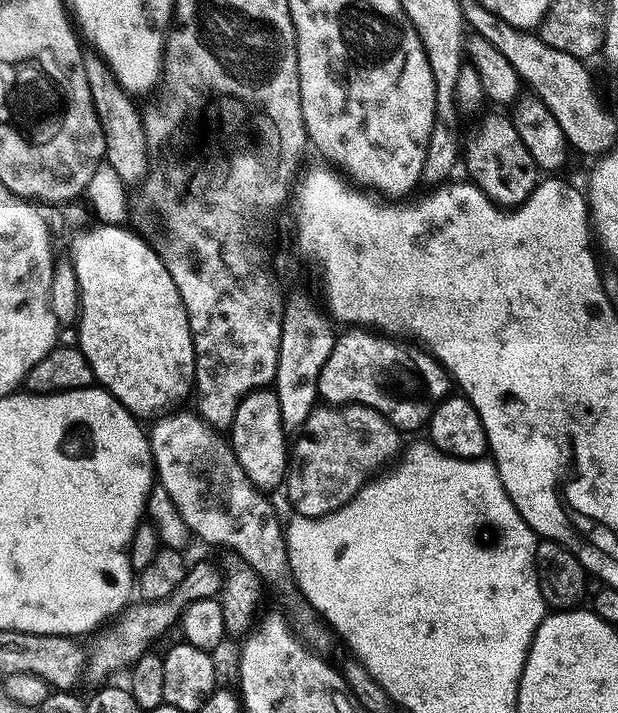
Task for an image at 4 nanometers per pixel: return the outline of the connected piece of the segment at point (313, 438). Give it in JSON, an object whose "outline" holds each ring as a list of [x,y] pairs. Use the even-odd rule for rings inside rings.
{"outline":[[[361,404],[313,408],[290,450],[286,489],[288,500],[296,511],[293,513],[300,518],[316,520],[346,506],[365,484],[383,473],[401,455],[400,439],[400,429],[382,414]]]}

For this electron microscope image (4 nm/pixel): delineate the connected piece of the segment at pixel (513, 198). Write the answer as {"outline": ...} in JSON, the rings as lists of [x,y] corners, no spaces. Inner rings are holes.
{"outline":[[[492,112],[484,116],[472,129],[467,129],[462,144],[462,168],[468,171],[467,179],[480,188],[494,203],[501,206],[515,206],[535,190],[538,183],[538,169],[530,150],[522,146],[518,130],[507,115]]]}

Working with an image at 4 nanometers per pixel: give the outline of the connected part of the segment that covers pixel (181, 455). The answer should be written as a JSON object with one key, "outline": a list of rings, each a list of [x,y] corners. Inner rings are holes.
{"outline":[[[178,410],[175,412],[167,413],[166,415],[159,417],[153,424],[153,428],[149,429],[149,444],[151,446],[151,454],[154,472],[157,481],[166,488],[174,506],[176,506],[182,520],[184,520],[189,533],[196,537],[198,536],[202,541],[212,544],[214,546],[222,546],[236,552],[243,560],[241,560],[245,567],[252,568],[257,574],[261,576],[261,579],[265,582],[280,582],[289,575],[291,568],[288,560],[288,545],[287,537],[282,525],[278,520],[278,516],[271,504],[271,502],[265,497],[267,496],[261,489],[257,488],[254,483],[246,476],[246,472],[242,470],[241,464],[237,460],[237,456],[233,453],[231,443],[223,436],[217,429],[214,429],[206,423],[201,417],[194,412],[180,412],[184,410]]]}

